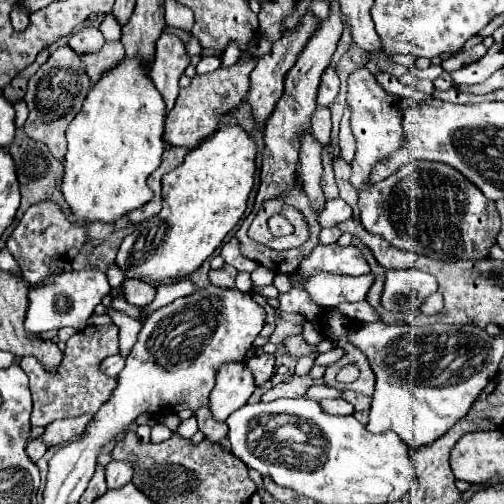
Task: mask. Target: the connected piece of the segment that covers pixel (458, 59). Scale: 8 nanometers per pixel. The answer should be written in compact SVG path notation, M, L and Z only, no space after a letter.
M480 43L480 45L472 47L472 49L468 49L468 51L460 51L460 53L452 55L452 57L444 59L444 61L442 61L442 69L448 71L448 73L452 73L452 71L456 71L456 69L462 69L462 67L478 61L484 53L486 53L486 47Z

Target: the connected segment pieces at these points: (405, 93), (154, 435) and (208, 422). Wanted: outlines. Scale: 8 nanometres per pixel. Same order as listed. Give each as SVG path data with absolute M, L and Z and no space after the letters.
M380 73L380 75L376 75L376 79L378 79L378 83L388 91L388 93L392 93L392 95L400 95L400 97L410 97L410 99L414 99L414 101L424 101L429 96L423 95L418 89L414 89L414 87L406 87L406 85L402 85L396 77L392 77L392 75L388 75L388 73Z
M158 423L151 429L151 442L160 443L166 439L169 439L172 432L166 428L166 426Z
M208 407L198 409L196 419L198 419L198 427L200 427L200 431L204 433L206 441L210 441L210 443L220 443L220 439L226 437L226 425L214 421Z

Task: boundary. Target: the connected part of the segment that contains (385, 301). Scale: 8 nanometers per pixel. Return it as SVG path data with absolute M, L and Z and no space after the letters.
M418 269L386 271L386 283L382 293L382 305L390 311L412 313L418 311L422 301L438 287L434 275Z

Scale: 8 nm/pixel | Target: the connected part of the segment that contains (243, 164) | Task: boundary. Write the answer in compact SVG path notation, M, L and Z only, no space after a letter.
M222 123L222 127L218 127L218 131L210 135L210 139L204 139L198 147L190 149L182 165L162 177L162 197L164 197L162 211L156 217L138 225L138 231L122 241L120 251L116 255L116 265L126 273L126 277L164 283L182 279L192 271L196 271L216 251L216 247L224 241L224 237L236 227L236 223L244 215L250 191L254 187L256 153L258 145L254 143L252 135L238 123L232 125Z

